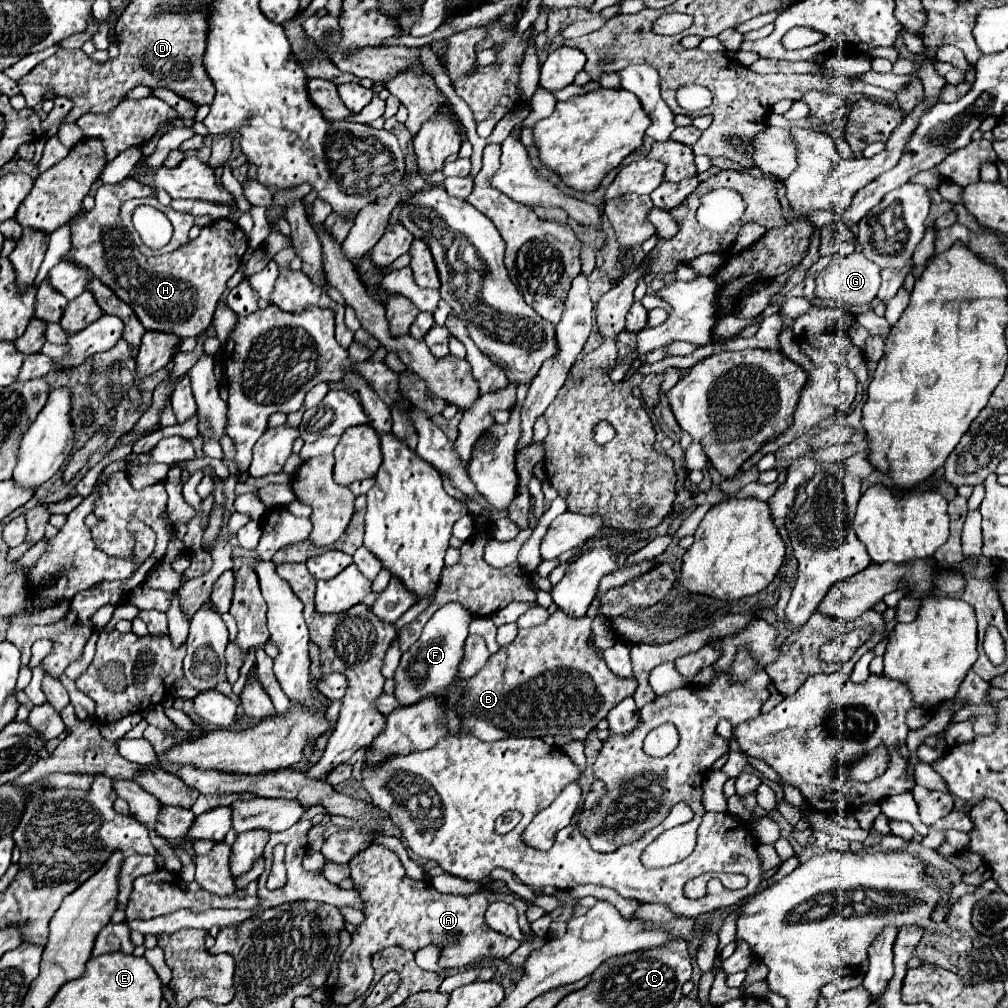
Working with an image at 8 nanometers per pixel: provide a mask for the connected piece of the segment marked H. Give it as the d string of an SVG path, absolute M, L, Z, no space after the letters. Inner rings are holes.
M125 178L113 186L103 184L95 194L95 208L75 216L69 222L71 224L71 252L69 254L75 262L87 266L95 274L95 278L99 278L105 286L109 286L123 302L127 302L135 310L145 330L163 330L169 334L179 334L181 338L199 336L211 324L215 304L225 292L227 280L237 272L241 264L241 254L247 250L247 238L241 236L241 228L235 222L223 218L205 226L195 240L187 242L187 246L179 246L179 250L173 250L163 256L147 258L137 248L131 248L129 238L123 236L121 218L119 218L121 204L129 198L141 198L141 196L155 196L155 192L149 186L135 182L133 178Z

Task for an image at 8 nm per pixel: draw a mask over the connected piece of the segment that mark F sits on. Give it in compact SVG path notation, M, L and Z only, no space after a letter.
M457 602L445 604L425 624L421 638L401 656L401 664L395 672L395 682L397 682L395 696L401 702L401 706L415 704L417 700L421 700L427 694L439 694L439 696L447 698L451 734L455 734L459 730L459 720L451 712L451 706L461 696L461 690L455 688L455 676L457 676L457 666L463 656L463 642L469 636L469 632L467 632L469 624L471 624L471 614L461 604L457 604Z

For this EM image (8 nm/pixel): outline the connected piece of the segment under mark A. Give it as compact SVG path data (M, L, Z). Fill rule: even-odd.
M369 846L367 850L361 850L349 862L349 866L351 866L351 880L355 882L355 888L359 888L363 900L367 902L367 910L365 910L365 922L357 926L357 932L353 934L353 942L341 954L339 982L333 990L333 1000L337 1004L349 1004L366 993L374 977L369 962L371 954L387 946L403 946L411 952L417 952L421 946L439 944L443 946L441 960L439 960L441 968L463 968L479 960L483 962L483 960L507 958L519 948L519 940L503 936L487 926L485 912L493 902L513 904L519 914L519 928L527 934L531 932L529 920L525 916L527 904L515 894L489 892L489 890L479 890L471 896L441 894L427 880L425 882L411 880L397 854L391 850L387 852L385 848L379 846Z

